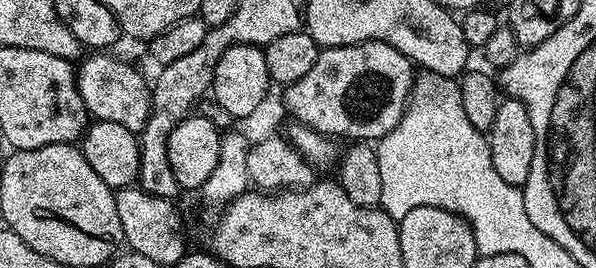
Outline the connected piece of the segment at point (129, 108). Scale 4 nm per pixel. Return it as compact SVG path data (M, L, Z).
M96 51L79 62L76 69L78 91L89 114L95 120L122 123L122 127L139 131L144 128L144 122L150 116L149 82L144 82L143 75L134 66L127 65L116 57L108 56L112 55L104 51Z

